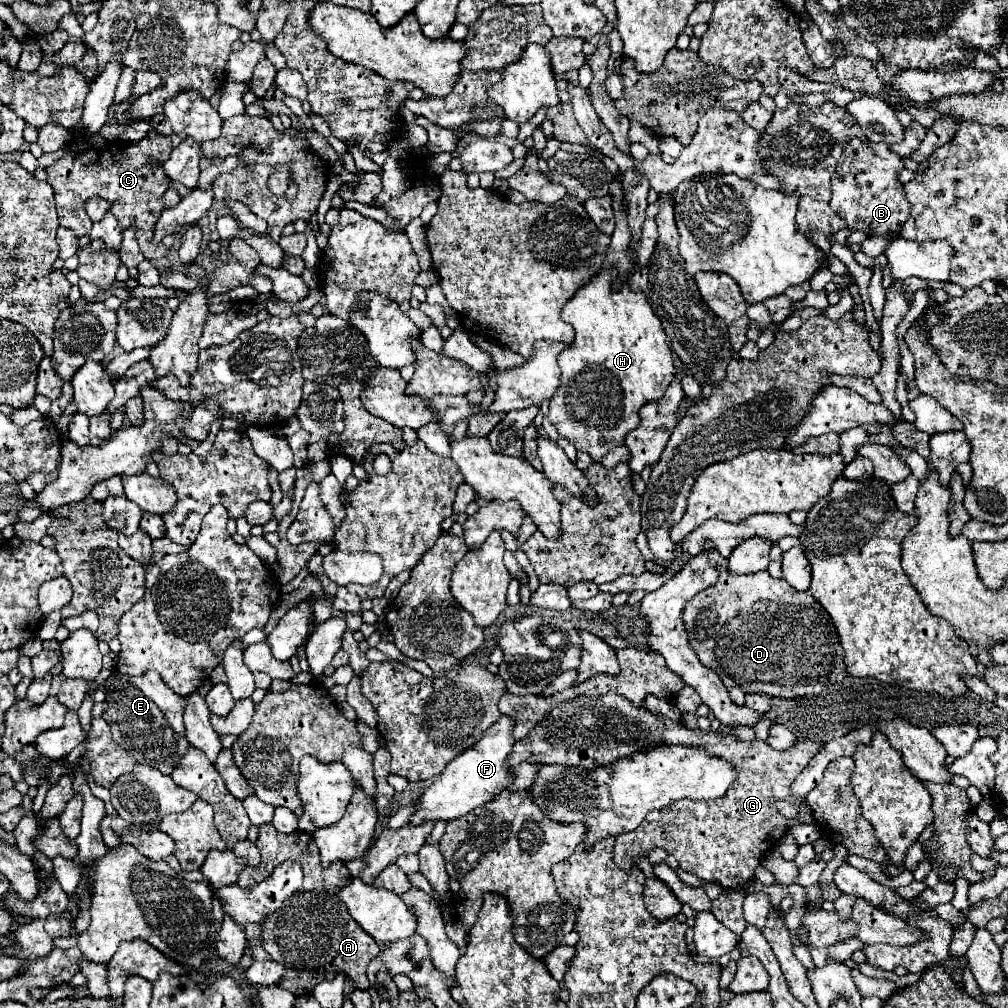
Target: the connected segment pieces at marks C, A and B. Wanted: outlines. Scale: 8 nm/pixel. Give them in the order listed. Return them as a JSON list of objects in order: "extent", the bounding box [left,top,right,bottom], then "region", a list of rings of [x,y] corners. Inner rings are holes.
[{"extent":[45,130,175,260],"region":[[[83,130],[75,134],[67,146],[69,146],[69,152],[61,160],[45,168],[47,182],[55,192],[59,226],[73,230],[77,238],[87,236],[91,232],[91,218],[87,216],[83,204],[91,196],[101,196],[109,202],[115,202],[111,210],[119,220],[121,230],[125,230],[131,224],[137,228],[137,242],[145,258],[147,260],[163,258],[165,252],[173,246],[175,234],[167,236],[159,246],[155,246],[151,242],[151,230],[159,220],[161,210],[165,208],[163,194],[167,190],[167,176],[161,164],[171,154],[171,148],[173,148],[171,138],[149,130],[149,134],[141,142],[119,142],[119,140],[105,140],[101,136],[95,136]],[[149,160],[157,160],[157,166],[151,168]]]},{"extent":[239,824,379,990],"region":[[[271,824],[259,826],[257,848],[261,852],[261,864],[257,868],[247,866],[239,876],[239,886],[251,888],[253,884],[265,880],[273,868],[285,860],[295,860],[305,874],[303,890],[297,896],[297,904],[283,904],[275,910],[275,914],[265,916],[263,920],[263,948],[269,952],[273,960],[283,964],[285,968],[309,970],[309,972],[327,972],[339,970],[347,974],[359,990],[369,990],[369,982],[365,976],[367,964],[379,954],[379,944],[349,916],[345,904],[339,900],[337,892],[351,882],[351,874],[347,872],[345,862],[335,862],[323,868],[319,860],[319,850],[311,834],[279,834]]]},{"extent":[831,140,909,236],"region":[[[851,140],[839,160],[839,168],[831,180],[831,208],[847,222],[851,230],[861,230],[867,236],[891,234],[899,236],[901,224],[909,216],[909,202],[903,196],[903,184],[899,182],[899,172],[903,170],[903,160],[889,150],[887,144],[863,146],[861,140]]]}]

